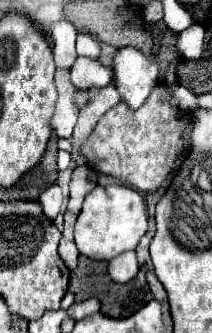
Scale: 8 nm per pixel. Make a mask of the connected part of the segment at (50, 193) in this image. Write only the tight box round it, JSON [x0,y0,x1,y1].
[38,185,62,219]

